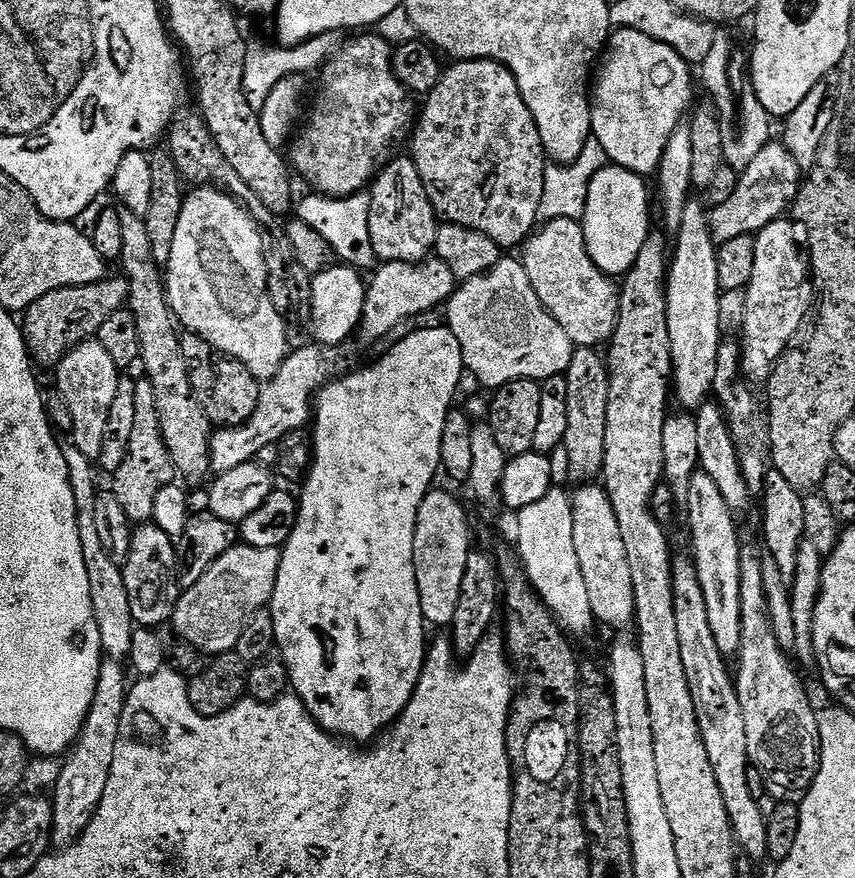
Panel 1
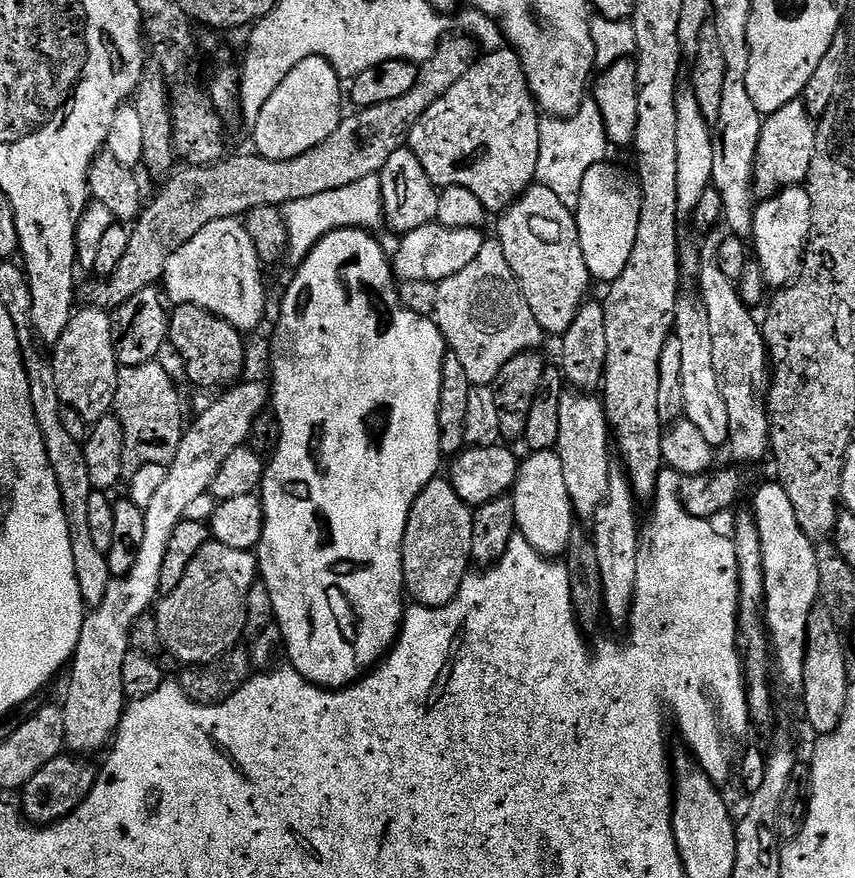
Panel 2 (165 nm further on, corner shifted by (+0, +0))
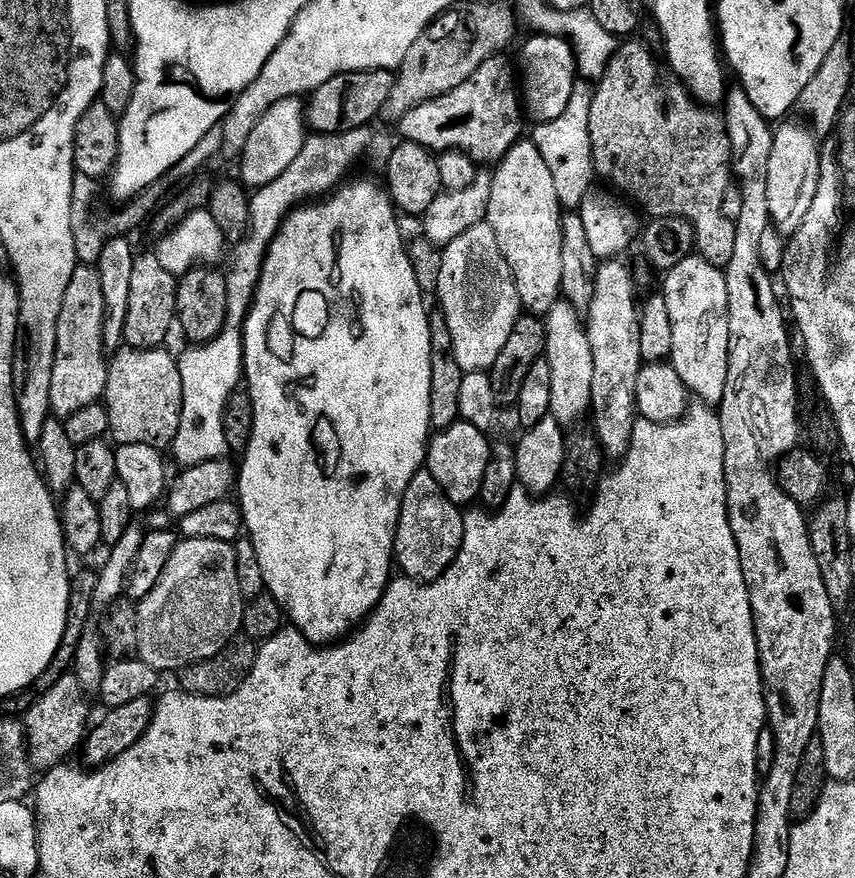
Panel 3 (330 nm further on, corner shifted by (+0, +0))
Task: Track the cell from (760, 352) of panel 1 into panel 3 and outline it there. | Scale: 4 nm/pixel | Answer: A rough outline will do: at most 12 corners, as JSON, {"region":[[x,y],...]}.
{"region":[[808,128],[775,129],[766,174],[771,227],[791,238],[818,194]]}

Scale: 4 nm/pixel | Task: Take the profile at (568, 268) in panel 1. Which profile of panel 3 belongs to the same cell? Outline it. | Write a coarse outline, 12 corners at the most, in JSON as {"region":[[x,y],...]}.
{"region":[[528,138],[495,165],[486,222],[523,311],[562,296],[562,205]]}

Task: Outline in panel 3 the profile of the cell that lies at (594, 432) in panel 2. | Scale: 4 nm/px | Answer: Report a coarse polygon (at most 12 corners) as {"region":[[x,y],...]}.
{"region":[[581,313],[543,317],[550,415],[576,426],[592,407],[594,354]]}

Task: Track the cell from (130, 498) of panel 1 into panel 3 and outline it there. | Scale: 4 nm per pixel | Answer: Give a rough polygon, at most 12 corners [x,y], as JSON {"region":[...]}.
{"region":[[121,347],[102,403],[117,445],[171,445],[175,355]]}

